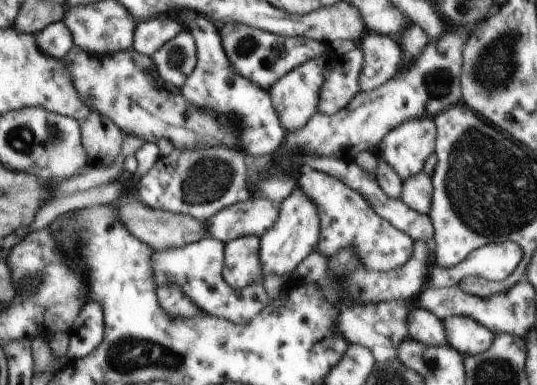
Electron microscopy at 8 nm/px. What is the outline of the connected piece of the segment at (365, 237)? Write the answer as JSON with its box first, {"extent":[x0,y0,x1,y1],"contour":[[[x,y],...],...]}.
{"extent":[296,165,415,272],"contour":[[[303,165],[296,183],[318,206],[321,230],[316,249],[322,255],[329,258],[341,249],[354,248],[364,269],[379,272],[397,269],[412,259],[415,245],[412,239],[380,217],[357,191],[344,185],[337,177]]]}

